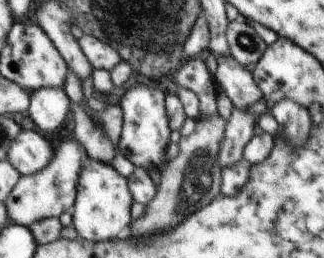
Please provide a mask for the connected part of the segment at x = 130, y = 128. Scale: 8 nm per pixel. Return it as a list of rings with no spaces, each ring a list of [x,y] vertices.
[[[138,84],[124,93],[119,101],[124,113],[119,149],[136,167],[149,170],[156,166],[162,172],[163,167],[169,162],[166,158],[166,147],[171,142],[170,135],[173,131],[167,109],[167,94],[158,87]]]

